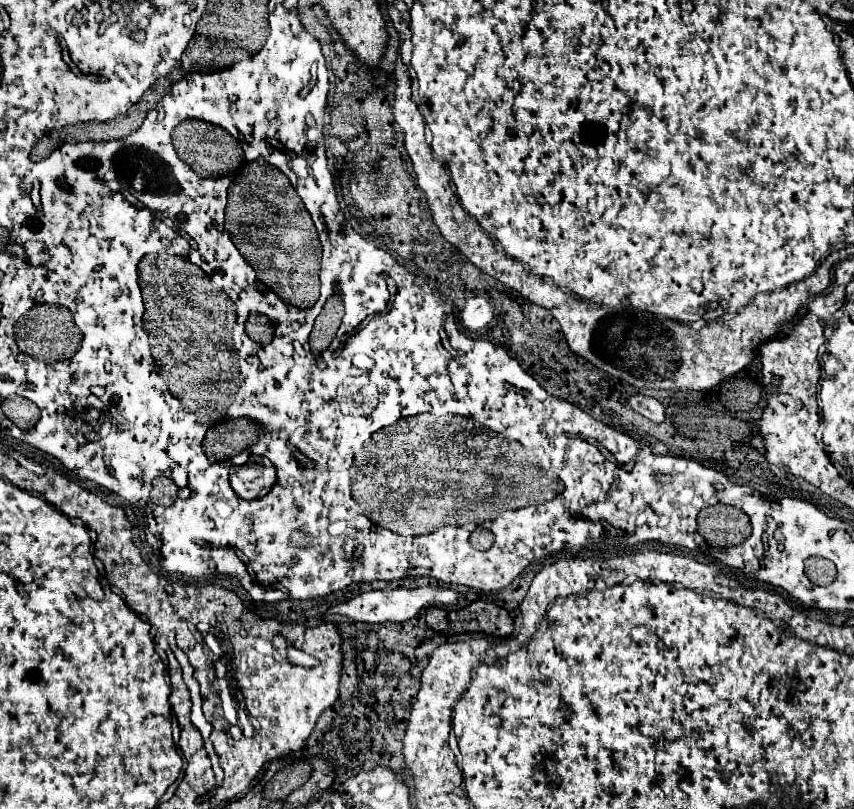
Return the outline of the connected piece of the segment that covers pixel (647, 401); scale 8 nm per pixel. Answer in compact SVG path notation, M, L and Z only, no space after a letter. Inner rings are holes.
M633 394L629 398L629 404L635 412L643 414L645 418L653 420L653 422L663 422L665 420L665 408L659 400L651 398L651 396L645 396L645 394Z

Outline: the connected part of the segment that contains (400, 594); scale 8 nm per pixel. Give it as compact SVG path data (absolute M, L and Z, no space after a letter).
M423 586L423 588L407 589L399 588L394 590L369 590L363 592L343 604L337 604L326 612L329 614L340 614L347 616L355 622L365 622L365 624L383 624L383 622L405 622L413 618L421 608L425 606L453 606L457 604L457 590L453 588L439 588L439 586Z

